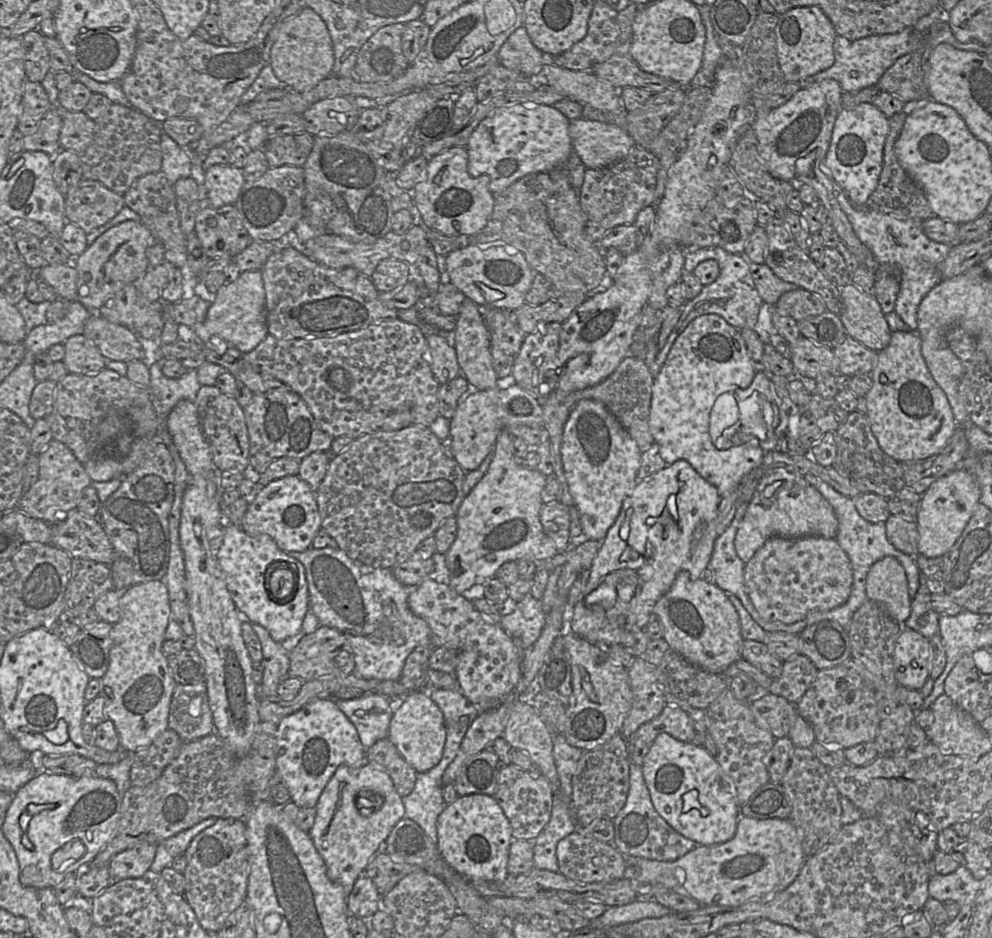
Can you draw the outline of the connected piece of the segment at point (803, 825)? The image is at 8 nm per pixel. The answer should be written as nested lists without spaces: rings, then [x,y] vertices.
[[[795,747],[790,765],[781,780],[792,811],[790,820],[799,833],[805,856],[811,857],[822,850],[842,827],[842,806],[837,787],[828,768],[821,763],[812,747]]]

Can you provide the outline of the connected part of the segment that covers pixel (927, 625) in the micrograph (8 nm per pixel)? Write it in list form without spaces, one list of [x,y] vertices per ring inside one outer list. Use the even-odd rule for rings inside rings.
[[[920,571],[919,588],[911,600],[911,614],[903,627],[919,632],[929,640],[939,632],[940,615],[931,607],[931,593],[927,587],[927,578]]]

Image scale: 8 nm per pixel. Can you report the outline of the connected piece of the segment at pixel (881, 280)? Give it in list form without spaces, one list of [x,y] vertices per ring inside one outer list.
[[[880,263],[875,272],[875,298],[884,314],[894,311],[902,268],[897,263]]]

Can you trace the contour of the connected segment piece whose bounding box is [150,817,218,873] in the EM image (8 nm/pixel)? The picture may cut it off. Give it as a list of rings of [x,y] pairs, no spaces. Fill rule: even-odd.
[[[210,817],[189,829],[161,841],[157,845],[156,855],[150,870],[160,873],[165,867],[169,867],[175,857],[185,854],[195,836],[213,826],[217,820],[218,818]]]

